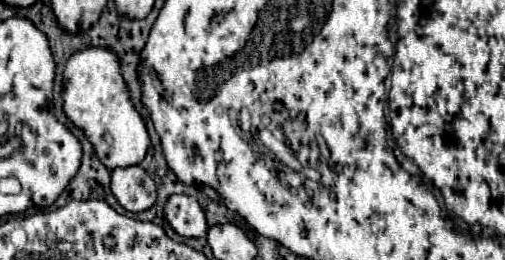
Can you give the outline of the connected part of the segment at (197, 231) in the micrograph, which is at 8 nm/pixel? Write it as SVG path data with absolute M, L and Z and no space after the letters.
M186 194L170 196L164 206L164 214L166 214L166 220L170 222L170 226L180 236L202 238L208 232L204 210L200 208L200 204L194 196L186 196Z

